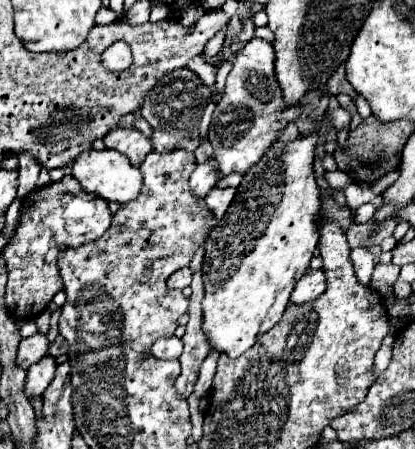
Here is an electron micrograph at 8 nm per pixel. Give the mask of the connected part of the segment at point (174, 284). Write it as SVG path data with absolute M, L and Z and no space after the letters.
M183 266L181 270L173 272L173 274L169 276L169 280L167 280L167 286L169 286L169 288L179 288L179 290L187 288L189 284L191 284L191 268L189 268L189 266Z

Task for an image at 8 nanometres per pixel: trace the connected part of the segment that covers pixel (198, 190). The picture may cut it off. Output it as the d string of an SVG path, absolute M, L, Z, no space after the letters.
M205 162L205 164L199 164L199 166L195 168L195 172L191 174L189 186L191 186L191 190L193 190L199 198L205 198L207 192L219 182L219 178L221 178L221 176L217 174L217 170Z

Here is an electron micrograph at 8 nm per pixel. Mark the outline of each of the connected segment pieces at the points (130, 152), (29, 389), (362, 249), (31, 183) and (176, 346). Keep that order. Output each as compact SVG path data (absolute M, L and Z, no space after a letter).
M115 128L105 136L105 146L125 154L133 166L141 166L145 156L153 152L151 140L135 128Z
M45 356L41 358L37 364L33 364L27 370L27 382L25 382L25 394L31 396L41 396L45 392L45 388L49 386L49 382L55 376L55 368L57 368L57 360L53 356Z
M359 246L359 248L351 250L351 260L353 260L353 266L355 266L355 272L357 272L359 282L361 284L369 284L371 274L373 274L373 268L375 268L371 250L367 246Z
M21 152L19 154L19 186L17 188L17 198L24 199L35 190L39 172L41 172L41 164L37 164L37 160L31 154Z
M169 336L169 338L159 338L150 353L155 358L161 358L161 360L173 360L173 358L179 358L183 352L183 344L177 336Z

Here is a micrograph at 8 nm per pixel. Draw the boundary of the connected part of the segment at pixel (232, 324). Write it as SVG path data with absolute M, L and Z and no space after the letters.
M309 134L287 144L271 146L267 156L263 156L263 160L245 174L227 216L217 222L205 242L203 332L211 348L217 352L237 358L247 352L259 336L269 332L281 320L295 282L309 268L319 242L317 216L321 212L321 192L313 176L315 144L317 134Z

